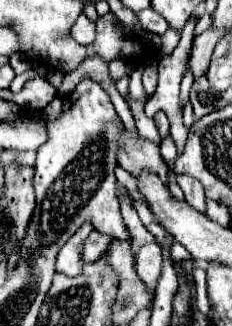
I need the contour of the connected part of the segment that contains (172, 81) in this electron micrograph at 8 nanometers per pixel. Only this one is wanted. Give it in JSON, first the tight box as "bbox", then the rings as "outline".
{"bbox":[146,20,194,154],"outline":[[[188,20],[174,54],[162,56],[160,68],[158,68],[158,86],[146,104],[146,110],[162,110],[168,116],[170,136],[176,144],[178,154],[184,152],[184,144],[186,144],[189,133],[189,129],[184,126],[182,112],[180,112],[178,94],[180,94],[182,72],[184,72],[184,66],[192,52],[192,36],[194,36],[194,20]]]}

